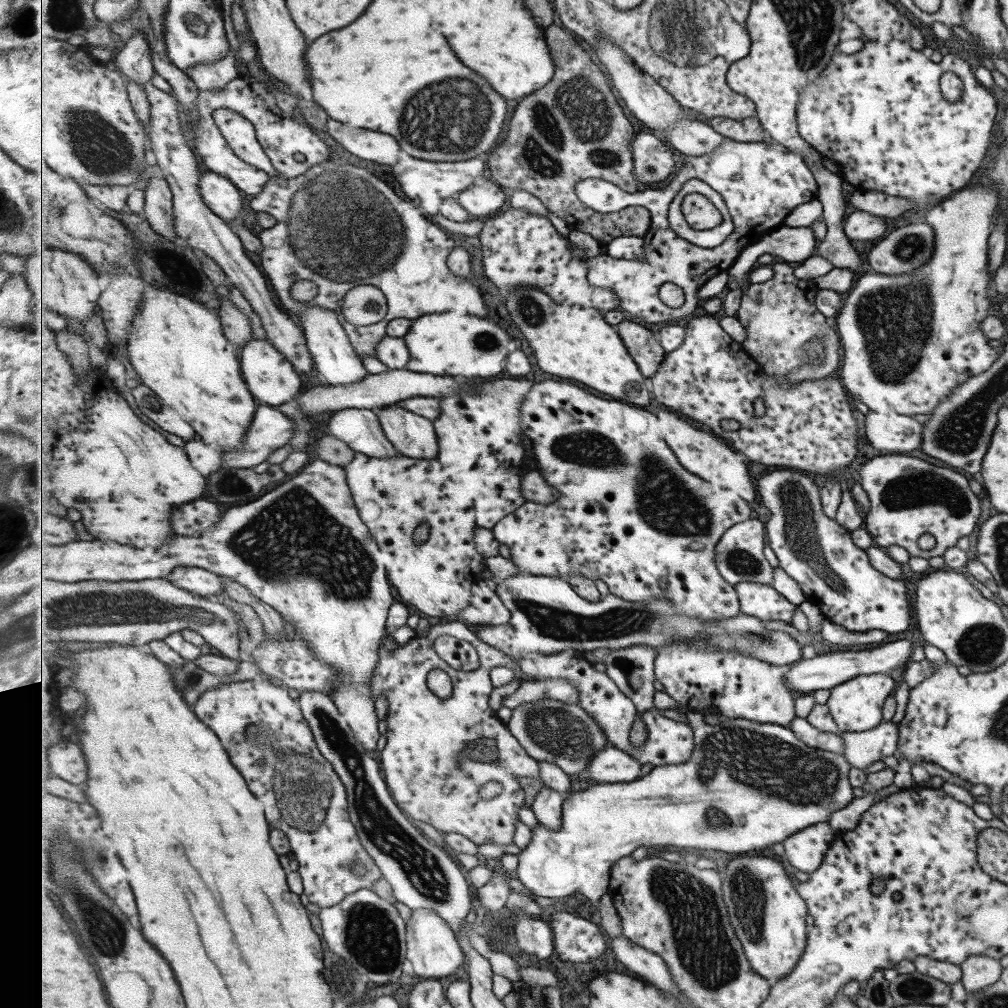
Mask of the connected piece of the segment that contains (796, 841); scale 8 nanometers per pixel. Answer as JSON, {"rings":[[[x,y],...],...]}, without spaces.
{"rings":[[[826,822],[799,830],[782,842],[788,862],[801,872],[813,872],[821,864],[834,835]]]}

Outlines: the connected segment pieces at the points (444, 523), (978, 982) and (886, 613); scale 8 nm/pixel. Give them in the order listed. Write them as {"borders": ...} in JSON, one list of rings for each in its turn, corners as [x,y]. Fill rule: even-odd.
{"borders":[[[[398,405],[382,407],[375,411],[379,415],[387,439],[403,455],[379,458],[356,451],[353,460],[344,466],[356,505],[369,527],[371,536],[378,542],[388,561],[387,572],[390,581],[395,583],[402,600],[415,606],[424,616],[443,618],[459,615],[470,605],[474,597],[474,585],[483,582],[483,572],[487,568],[485,557],[479,552],[475,542],[478,523],[472,494],[460,482],[455,482],[446,474],[443,463],[438,459],[440,441],[431,419]],[[423,524],[429,525],[429,536],[425,542],[415,544],[413,532]]],[[[971,955],[958,966],[961,984],[966,993],[977,992],[991,986],[999,978],[1001,965],[997,959],[983,955]]],[[[775,468],[761,476],[756,490],[762,504],[770,512],[769,519],[765,520],[765,532],[768,546],[778,558],[778,566],[799,584],[804,600],[816,606],[825,619],[853,632],[883,630],[895,634],[909,626],[911,618],[904,582],[877,572],[869,564],[866,552],[853,545],[850,532],[821,512],[820,494],[817,494],[817,486],[811,478],[793,469]]]]}

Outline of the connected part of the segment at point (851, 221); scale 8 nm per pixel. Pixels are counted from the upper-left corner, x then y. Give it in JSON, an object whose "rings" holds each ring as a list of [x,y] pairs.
{"rings":[[[860,210],[851,212],[843,222],[843,233],[849,241],[873,241],[885,234],[884,219],[883,216],[873,216]]]}

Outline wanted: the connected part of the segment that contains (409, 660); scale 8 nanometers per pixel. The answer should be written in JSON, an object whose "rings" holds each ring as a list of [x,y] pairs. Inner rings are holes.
{"rings":[[[451,621],[449,623],[441,623],[438,625],[433,625],[429,628],[428,634],[425,635],[424,638],[416,635],[410,641],[405,643],[404,645],[400,645],[393,652],[389,652],[387,648],[381,643],[381,660],[379,660],[379,666],[377,666],[377,670],[375,670],[375,676],[373,676],[373,682],[371,682],[371,688],[373,688],[373,698],[375,701],[381,694],[386,696],[388,701],[388,715],[386,717],[387,722],[387,746],[381,751],[381,762],[383,765],[383,772],[385,773],[385,779],[387,785],[389,786],[389,790],[391,790],[393,798],[399,803],[399,806],[403,807],[403,810],[407,811],[407,814],[415,820],[426,822],[432,825],[438,831],[448,832],[457,832],[459,834],[464,835],[468,839],[470,839],[476,845],[483,843],[499,843],[500,845],[515,845],[514,844],[514,836],[515,836],[515,827],[516,822],[519,820],[519,810],[521,810],[521,806],[525,804],[525,792],[519,786],[519,778],[528,777],[533,778],[535,780],[543,780],[541,779],[541,769],[540,769],[540,761],[536,758],[533,758],[524,748],[521,746],[519,739],[511,732],[510,727],[499,720],[499,716],[497,716],[497,712],[489,706],[489,700],[491,700],[491,692],[493,692],[493,682],[491,679],[491,668],[497,668],[497,666],[503,666],[511,669],[518,669],[518,665],[515,664],[515,660],[509,656],[509,654],[505,654],[505,652],[491,646],[491,644],[483,643],[483,640],[479,639],[479,635],[473,632],[473,628],[469,629],[468,624],[465,622],[459,621]],[[443,635],[451,635],[453,638],[459,638],[460,640],[465,640],[473,646],[478,651],[480,656],[482,669],[478,671],[461,671],[453,669],[448,662],[441,659],[439,653],[437,653],[437,649],[435,649],[435,640],[437,638],[441,638]],[[440,669],[452,680],[452,694],[446,700],[443,698],[439,698],[439,696],[435,696],[431,690],[429,690],[429,686],[427,686],[427,674],[431,672],[431,670]],[[489,782],[499,782],[499,784],[503,784],[503,792],[494,798],[493,800],[482,800],[479,796],[479,790],[481,790],[481,786],[483,784],[489,784]]]}

